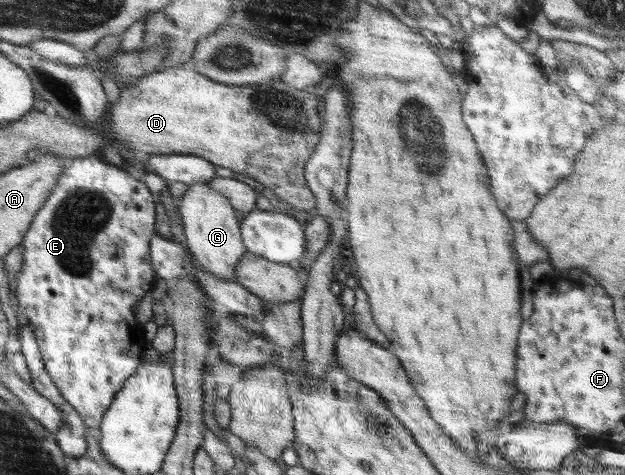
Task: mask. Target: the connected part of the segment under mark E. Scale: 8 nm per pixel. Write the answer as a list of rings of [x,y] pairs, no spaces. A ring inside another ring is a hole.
[[[94,154],[87,157],[76,157],[68,161],[62,176],[56,187],[51,191],[49,198],[40,207],[40,210],[34,215],[30,228],[26,231],[20,246],[22,251],[22,266],[17,274],[17,299],[19,304],[17,310],[22,312],[32,329],[33,334],[38,340],[38,346],[44,360],[44,366],[54,382],[54,386],[58,388],[62,398],[78,412],[80,420],[85,424],[86,428],[99,428],[102,422],[103,413],[108,410],[116,393],[124,386],[126,379],[136,372],[141,363],[141,355],[144,354],[144,344],[142,333],[142,324],[136,320],[135,314],[132,313],[132,306],[138,304],[146,292],[150,292],[156,281],[157,274],[150,259],[150,240],[156,234],[154,222],[156,222],[159,208],[154,204],[153,193],[149,191],[147,186],[141,181],[129,176],[129,173],[120,170],[113,164],[108,164],[99,159]]]

